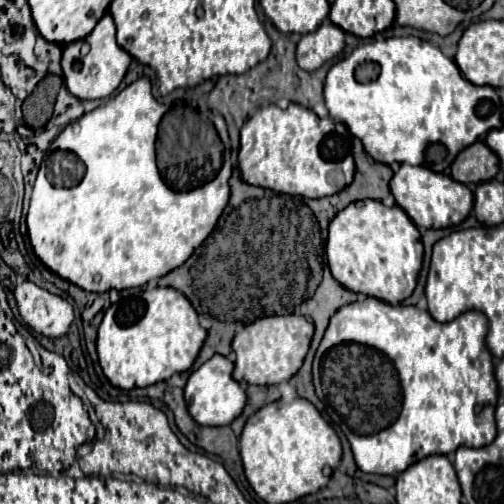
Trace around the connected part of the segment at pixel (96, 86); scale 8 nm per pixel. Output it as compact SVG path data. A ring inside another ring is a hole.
M106 12L102 20L96 24L96 28L84 40L76 40L64 48L62 70L64 70L66 88L70 94L74 94L80 100L106 98L120 86L130 62L132 62L132 56L124 48L118 46L114 20ZM82 44L86 44L86 52L82 52Z

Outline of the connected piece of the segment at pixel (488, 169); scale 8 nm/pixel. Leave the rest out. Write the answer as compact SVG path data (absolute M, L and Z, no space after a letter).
M484 142L468 146L452 162L452 178L462 184L480 184L492 180L498 174L498 170L500 160Z

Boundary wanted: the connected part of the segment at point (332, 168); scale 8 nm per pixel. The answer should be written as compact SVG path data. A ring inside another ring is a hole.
M292 102L288 108L262 106L244 122L238 158L244 182L290 196L332 196L354 178L352 134L348 128L332 118L318 118L312 110Z

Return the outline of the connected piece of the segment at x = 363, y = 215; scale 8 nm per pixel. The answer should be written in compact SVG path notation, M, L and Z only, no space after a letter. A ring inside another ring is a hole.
M378 200L352 202L330 222L326 242L328 266L332 276L348 290L374 296L388 304L400 304L416 286L424 246L416 224L400 206L384 206Z

